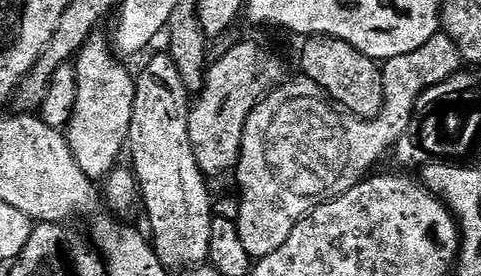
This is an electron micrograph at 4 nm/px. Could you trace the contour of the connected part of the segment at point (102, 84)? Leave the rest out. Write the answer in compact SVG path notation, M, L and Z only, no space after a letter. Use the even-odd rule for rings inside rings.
M96 34L87 41L77 59L74 61L75 73L78 76L78 100L73 118L67 123L65 135L73 156L77 158L77 166L85 170L85 174L92 178L106 178L115 171L120 163L119 155L124 155L129 141L127 135L131 129L133 118L133 102L135 101L135 76L127 73L124 61L113 51L112 45L102 34Z

